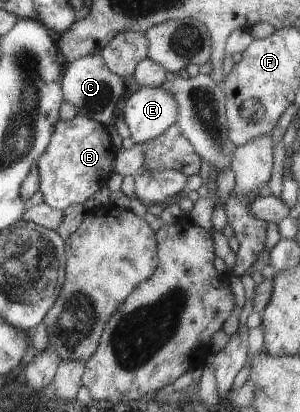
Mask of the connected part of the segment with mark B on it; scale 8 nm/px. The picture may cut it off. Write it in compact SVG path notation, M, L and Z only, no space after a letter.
M77 114L73 119L59 120L50 144L36 164L43 202L62 211L70 204L83 204L112 176L112 159L116 153L107 127L93 118Z

